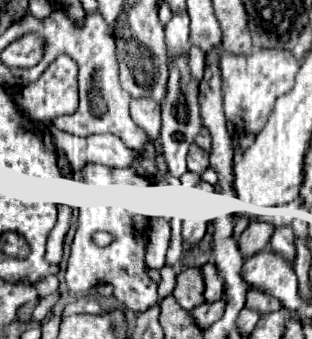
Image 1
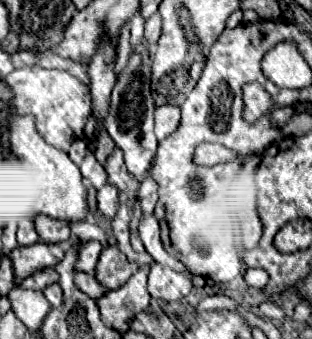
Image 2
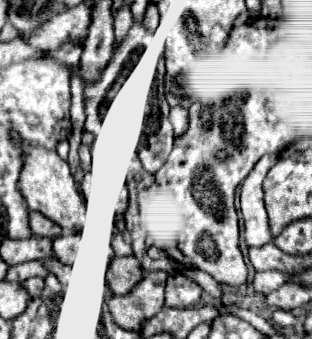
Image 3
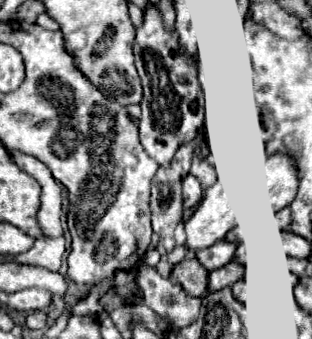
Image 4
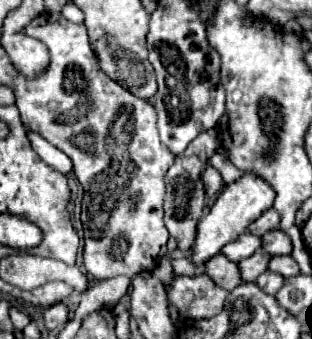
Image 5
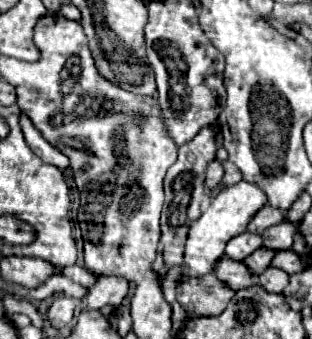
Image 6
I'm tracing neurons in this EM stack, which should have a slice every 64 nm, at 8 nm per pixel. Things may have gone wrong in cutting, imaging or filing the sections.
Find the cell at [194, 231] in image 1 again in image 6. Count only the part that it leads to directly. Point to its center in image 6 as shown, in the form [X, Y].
[213, 175]

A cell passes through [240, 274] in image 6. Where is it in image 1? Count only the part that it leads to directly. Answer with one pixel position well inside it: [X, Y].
[187, 292]

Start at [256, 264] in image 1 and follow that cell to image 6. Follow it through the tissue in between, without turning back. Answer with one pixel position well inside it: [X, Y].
[278, 237]

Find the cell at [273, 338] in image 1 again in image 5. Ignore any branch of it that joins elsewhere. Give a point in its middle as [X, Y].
[297, 293]

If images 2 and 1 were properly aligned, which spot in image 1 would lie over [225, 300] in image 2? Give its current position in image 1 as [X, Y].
[83, 311]

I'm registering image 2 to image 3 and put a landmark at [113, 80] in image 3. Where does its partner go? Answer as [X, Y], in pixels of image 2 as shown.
[123, 83]

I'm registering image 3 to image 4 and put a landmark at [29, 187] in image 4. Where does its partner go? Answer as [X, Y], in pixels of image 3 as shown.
[268, 184]

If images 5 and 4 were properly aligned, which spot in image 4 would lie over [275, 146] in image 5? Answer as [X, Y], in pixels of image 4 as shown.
[307, 137]

